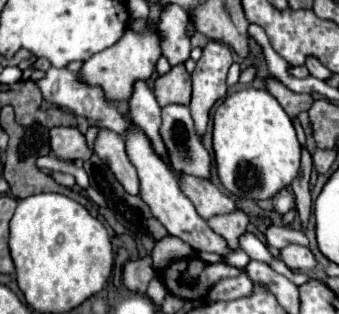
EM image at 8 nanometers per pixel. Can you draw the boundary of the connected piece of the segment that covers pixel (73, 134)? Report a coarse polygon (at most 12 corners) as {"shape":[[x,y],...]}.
{"shape":[[52,128],[50,150],[60,160],[88,160],[78,128]]}

